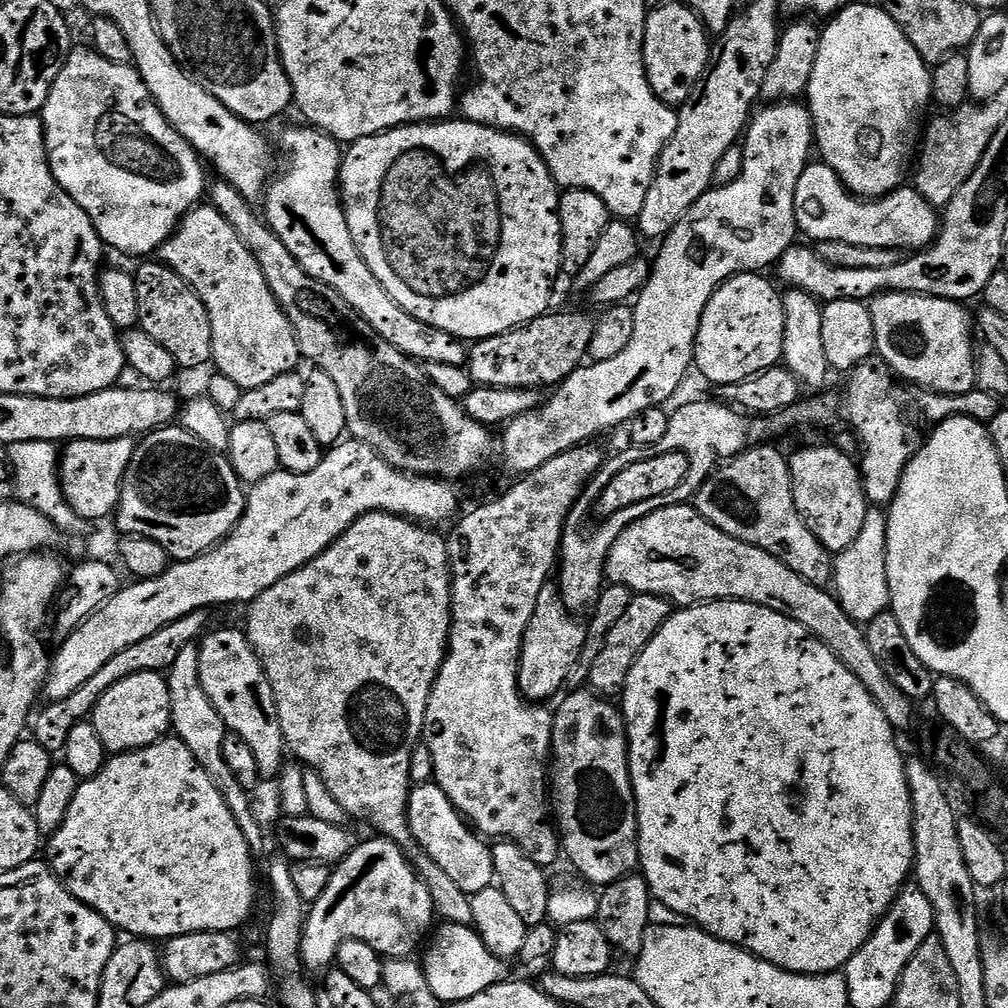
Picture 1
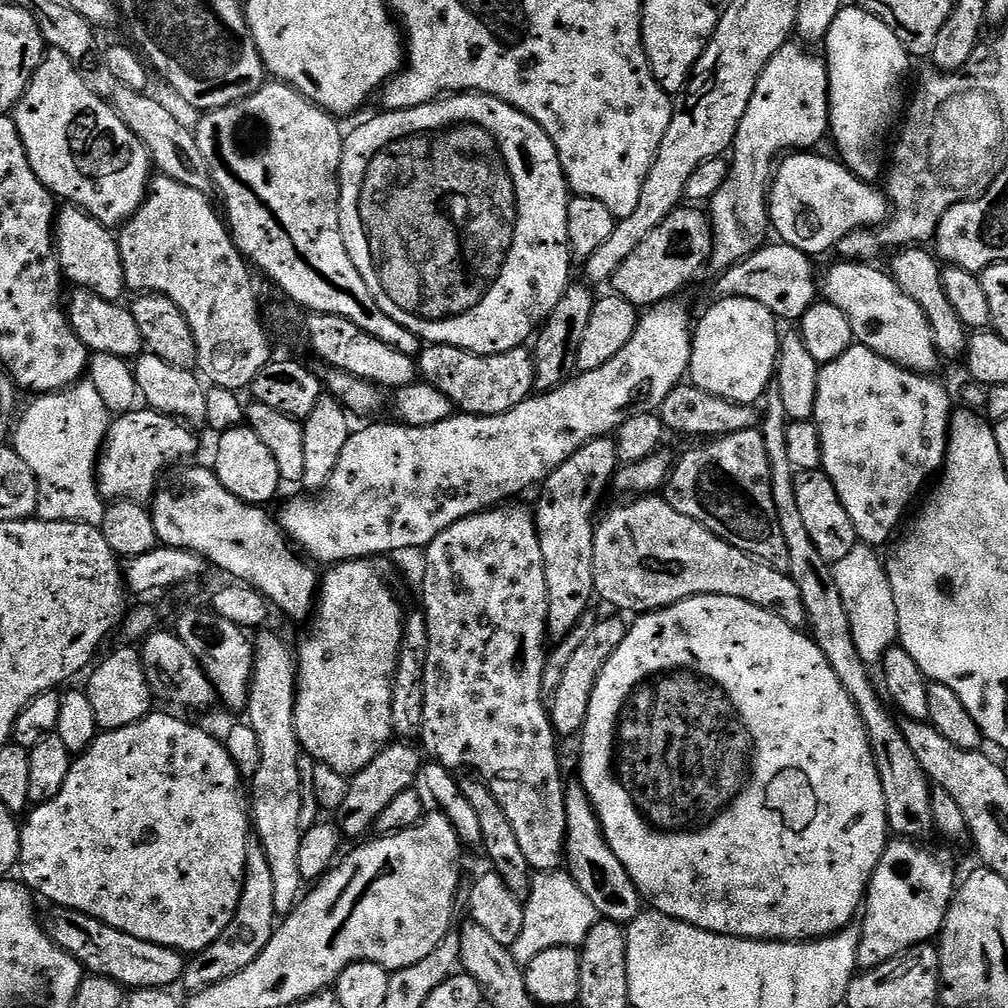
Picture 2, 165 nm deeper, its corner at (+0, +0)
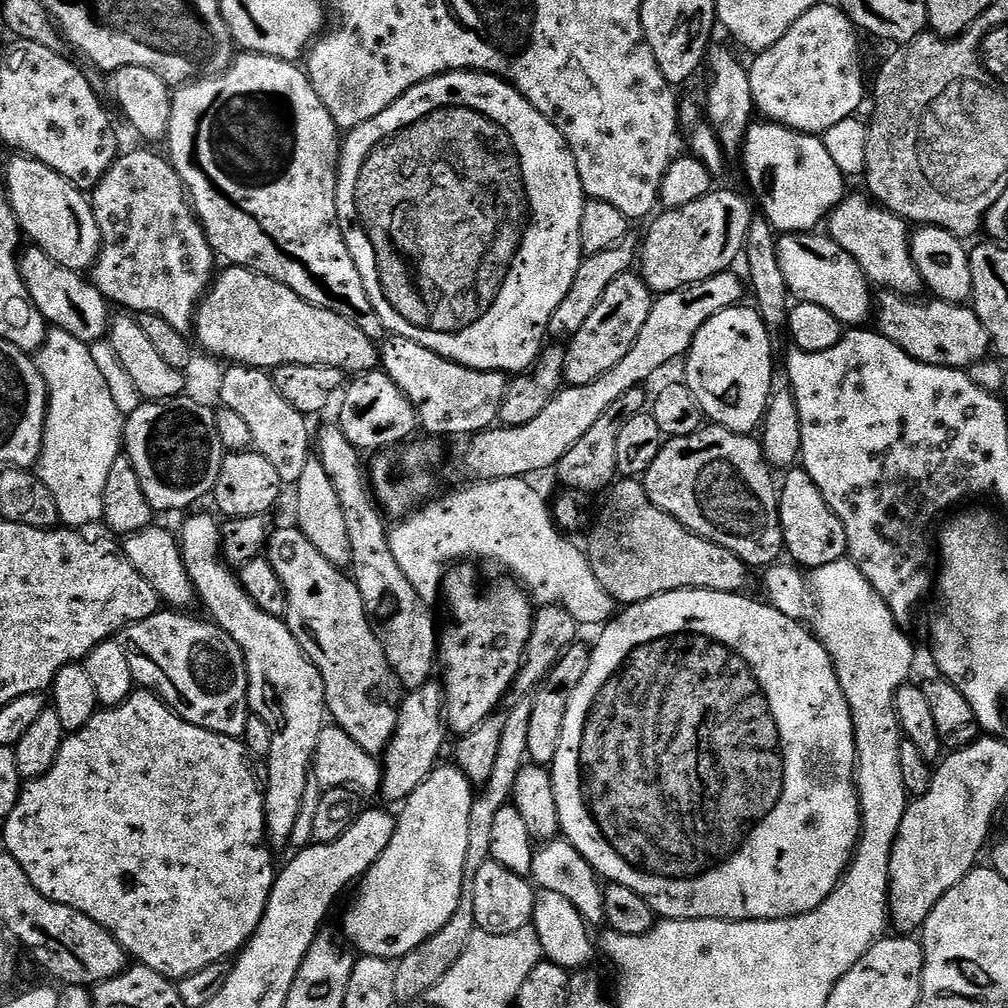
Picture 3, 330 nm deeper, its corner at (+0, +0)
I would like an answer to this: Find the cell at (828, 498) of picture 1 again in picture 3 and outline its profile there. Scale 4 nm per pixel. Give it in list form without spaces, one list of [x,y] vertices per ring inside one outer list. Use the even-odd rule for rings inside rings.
[[[793,467],[785,476],[788,477],[785,478],[784,484],[782,480],[778,488],[778,499],[780,525],[787,555],[792,555],[791,559],[804,570],[830,566],[830,562],[845,559],[848,556],[846,526],[842,526],[838,514],[830,510],[826,498],[822,498],[822,490],[814,486],[810,474],[806,474],[803,467]]]

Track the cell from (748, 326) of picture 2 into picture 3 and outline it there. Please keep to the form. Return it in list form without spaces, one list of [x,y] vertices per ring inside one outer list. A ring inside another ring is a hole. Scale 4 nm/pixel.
[[[737,306],[714,314],[694,338],[686,357],[688,365],[684,368],[683,379],[686,381],[692,397],[698,402],[705,417],[713,425],[729,428],[731,432],[752,434],[761,427],[764,414],[768,411],[768,402],[773,395],[772,388],[772,345],[774,339],[764,325],[763,318],[755,307]]]

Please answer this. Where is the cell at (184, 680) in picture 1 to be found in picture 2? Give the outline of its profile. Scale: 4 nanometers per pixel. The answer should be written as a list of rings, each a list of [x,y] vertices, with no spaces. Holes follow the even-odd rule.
[[[249,839],[246,850],[246,870],[242,882],[242,894],[238,898],[238,910],[234,918],[230,918],[230,926],[206,946],[206,950],[195,953],[187,961],[184,968],[182,988],[191,994],[198,990],[206,990],[206,986],[214,986],[214,982],[222,982],[226,978],[234,978],[238,970],[246,970],[262,950],[266,950],[266,942],[276,933],[278,917],[274,910],[274,877],[270,875],[270,862],[266,860],[266,850],[262,850],[260,841]]]

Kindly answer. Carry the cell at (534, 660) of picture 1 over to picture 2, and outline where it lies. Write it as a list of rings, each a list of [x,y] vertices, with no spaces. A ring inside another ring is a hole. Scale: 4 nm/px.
[[[600,436],[592,440],[586,446],[582,446],[558,470],[554,470],[543,481],[539,489],[540,501],[534,507],[536,518],[536,529],[538,530],[538,542],[542,546],[542,562],[546,570],[546,590],[548,591],[548,636],[563,638],[571,634],[580,620],[589,615],[588,608],[596,596],[594,586],[594,542],[598,525],[596,520],[596,507],[600,504],[600,499],[604,496],[607,488],[611,489],[614,484],[614,477],[618,471],[620,459],[616,449],[615,439],[608,436]]]

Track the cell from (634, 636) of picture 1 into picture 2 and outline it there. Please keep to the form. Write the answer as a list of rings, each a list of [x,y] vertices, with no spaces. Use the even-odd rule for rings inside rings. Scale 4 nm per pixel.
[[[619,615],[608,616],[597,619],[594,630],[590,630],[590,635],[583,641],[583,645],[572,655],[567,668],[561,676],[561,682],[555,685],[556,697],[550,700],[550,715],[552,727],[556,729],[557,737],[575,737],[584,727],[584,719],[590,710],[590,698],[594,694],[594,686],[606,666],[606,662],[622,646],[622,638],[626,638],[629,630],[627,623],[623,624],[619,620]]]

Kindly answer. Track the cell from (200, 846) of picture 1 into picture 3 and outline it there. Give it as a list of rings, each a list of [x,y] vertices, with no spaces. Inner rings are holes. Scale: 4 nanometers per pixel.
[[[136,690],[117,708],[97,710],[94,718],[90,718],[82,730],[65,735],[64,745],[62,750],[58,750],[58,758],[52,769],[42,778],[27,781],[21,787],[18,806],[14,806],[14,810],[10,810],[3,821],[3,847],[9,856],[16,859],[18,866],[22,866],[26,878],[30,878],[43,896],[86,914],[86,918],[94,918],[94,922],[107,930],[133,961],[162,974],[167,980],[179,982],[206,966],[235,957],[262,922],[278,868],[272,865],[274,852],[268,843],[264,825],[266,776],[261,765],[259,768],[256,764],[259,764],[257,757],[248,753],[243,739],[194,726],[173,712],[155,692]]]

